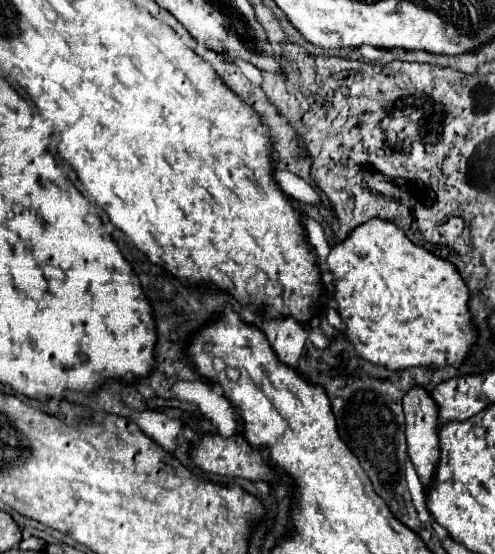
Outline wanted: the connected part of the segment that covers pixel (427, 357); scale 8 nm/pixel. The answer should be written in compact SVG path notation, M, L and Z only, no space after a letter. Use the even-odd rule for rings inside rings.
M373 218L355 228L345 242L331 250L327 266L335 276L333 298L339 304L341 320L347 324L345 338L355 346L355 352L363 360L385 366L387 370L405 370L417 366L459 368L471 356L471 348L477 344L477 330L467 306L467 284L451 262L413 244L393 222Z

